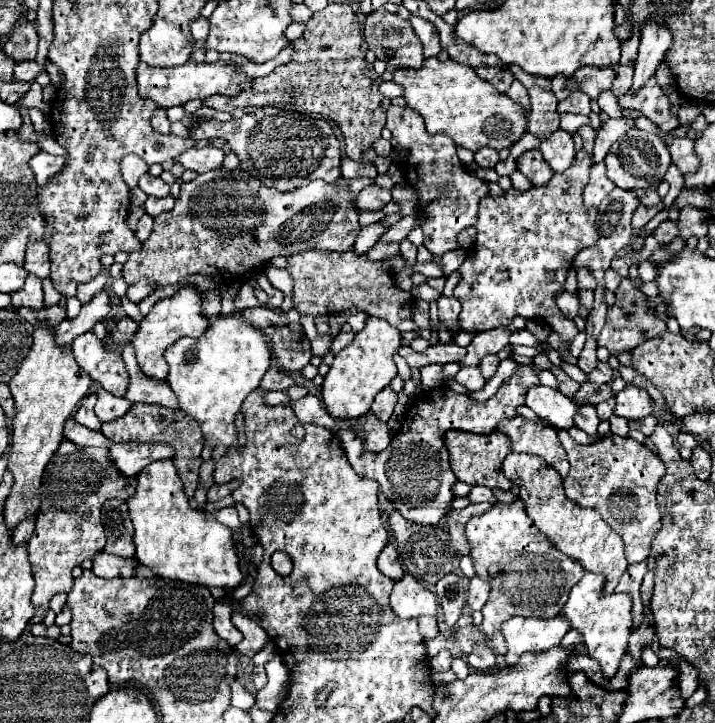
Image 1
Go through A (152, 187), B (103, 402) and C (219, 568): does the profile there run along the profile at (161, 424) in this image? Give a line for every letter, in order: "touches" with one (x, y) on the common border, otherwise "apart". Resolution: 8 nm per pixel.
A: apart
B: touches (119, 417)
C: touches (180, 479)

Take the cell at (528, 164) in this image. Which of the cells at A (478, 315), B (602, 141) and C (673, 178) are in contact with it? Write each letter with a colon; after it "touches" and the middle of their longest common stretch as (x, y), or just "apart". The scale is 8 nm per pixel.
A: touches (546, 183)
B: apart
C: apart

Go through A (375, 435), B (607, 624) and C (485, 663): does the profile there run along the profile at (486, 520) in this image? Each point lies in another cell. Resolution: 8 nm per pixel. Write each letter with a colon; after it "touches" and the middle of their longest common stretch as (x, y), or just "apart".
A: apart
B: touches (570, 591)
C: touches (490, 648)

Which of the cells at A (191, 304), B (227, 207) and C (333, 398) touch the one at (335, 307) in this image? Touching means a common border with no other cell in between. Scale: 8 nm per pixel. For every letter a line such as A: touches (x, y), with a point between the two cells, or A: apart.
A: apart
B: touches (320, 249)
C: touches (386, 321)

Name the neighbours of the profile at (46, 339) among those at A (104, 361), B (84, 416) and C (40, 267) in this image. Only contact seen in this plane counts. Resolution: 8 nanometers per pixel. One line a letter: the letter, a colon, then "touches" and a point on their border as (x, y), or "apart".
A: touches (78, 363)
B: touches (79, 404)
C: apart

